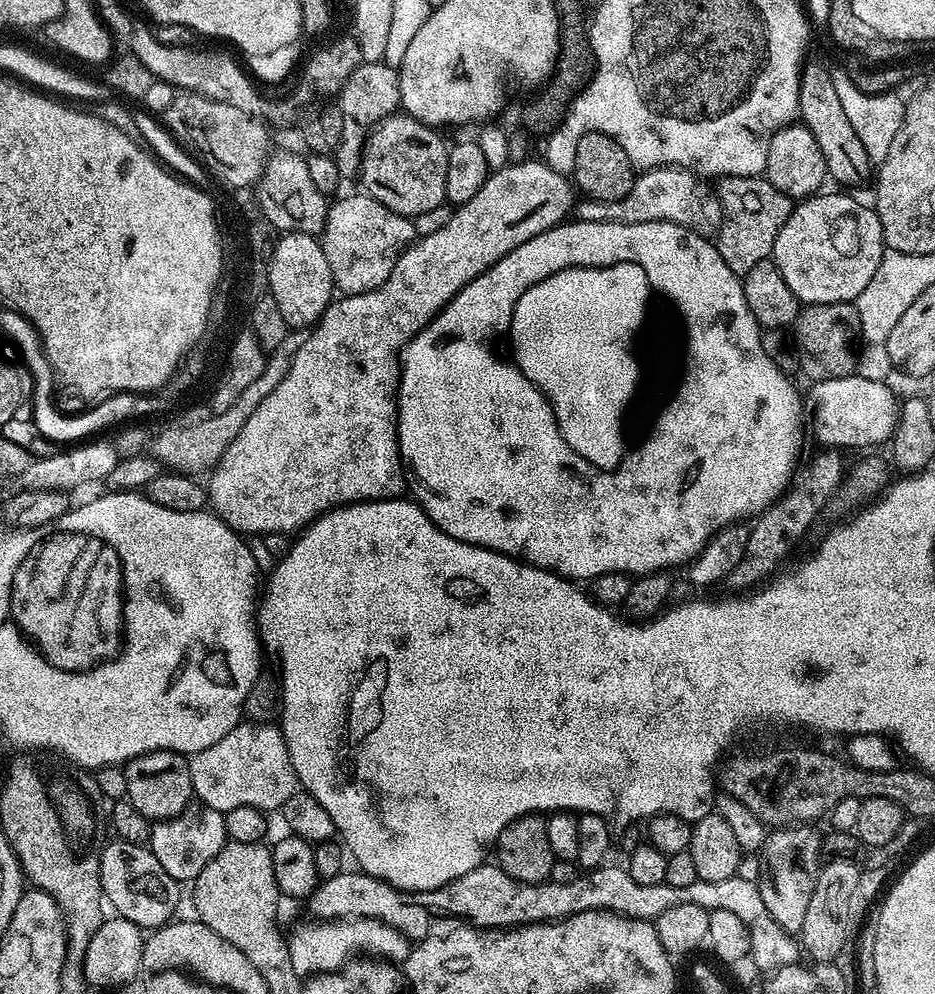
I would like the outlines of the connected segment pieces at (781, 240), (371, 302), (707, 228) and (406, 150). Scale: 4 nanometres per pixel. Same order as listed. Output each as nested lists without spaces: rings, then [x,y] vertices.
[[[827,192],[801,199],[793,207],[786,226],[778,230],[771,255],[801,305],[854,302],[874,277],[886,249],[875,207],[867,208],[840,192]]]
[[[543,159],[524,160],[521,164],[509,162],[503,168],[497,168],[489,174],[482,190],[478,190],[478,194],[474,194],[474,198],[470,198],[470,202],[459,205],[453,211],[450,222],[446,222],[446,226],[442,226],[442,230],[437,230],[436,233],[429,236],[419,237],[412,247],[407,248],[398,258],[390,278],[386,282],[382,282],[382,286],[362,294],[353,296],[344,294],[333,299],[320,321],[305,335],[302,346],[298,346],[298,354],[294,354],[286,378],[282,378],[282,382],[278,382],[278,386],[274,386],[274,394],[267,396],[262,401],[262,406],[258,406],[258,410],[254,410],[254,414],[250,414],[246,426],[242,426],[242,430],[238,430],[238,438],[234,438],[234,442],[230,442],[230,446],[224,451],[216,467],[211,469],[210,475],[207,477],[209,480],[206,480],[206,500],[211,511],[232,527],[232,531],[237,534],[249,534],[248,532],[260,532],[259,534],[292,532],[291,534],[296,534],[307,528],[316,517],[328,511],[329,508],[341,504],[357,504],[359,500],[395,500],[403,497],[406,492],[406,469],[403,460],[400,459],[400,443],[396,433],[396,398],[400,386],[399,355],[403,352],[404,345],[412,337],[418,335],[443,308],[447,308],[451,300],[466,285],[474,282],[474,278],[481,276],[487,268],[494,266],[502,258],[506,258],[506,254],[510,254],[510,250],[522,246],[522,242],[530,242],[530,238],[561,223],[573,211],[577,200],[578,196],[574,191],[573,181],[565,173],[554,170]]]
[[[675,166],[649,168],[637,175],[636,180],[632,183],[630,194],[626,194],[626,198],[617,200],[581,199],[575,205],[574,216],[575,219],[586,222],[622,222],[623,224],[657,220],[689,228],[691,232],[697,232],[699,236],[711,237],[719,232],[720,223],[724,219],[724,211],[713,189],[707,188],[703,182],[705,183],[697,173],[687,168]]]
[[[407,114],[381,120],[364,141],[358,173],[359,179],[364,179],[363,191],[382,202],[382,206],[409,218],[445,203],[449,145],[440,136],[443,135],[437,129]]]

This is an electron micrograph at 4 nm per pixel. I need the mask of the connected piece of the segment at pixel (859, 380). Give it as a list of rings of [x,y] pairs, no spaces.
[[[860,375],[817,380],[811,385],[812,432],[825,449],[864,448],[867,444],[891,441],[900,417],[900,404],[885,381],[871,381]]]

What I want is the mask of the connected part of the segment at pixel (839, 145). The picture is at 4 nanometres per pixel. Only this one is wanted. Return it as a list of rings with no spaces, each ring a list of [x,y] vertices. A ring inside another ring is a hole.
[[[809,61],[801,69],[798,116],[801,123],[815,135],[819,149],[826,158],[829,177],[833,181],[836,179],[842,184],[856,184],[868,174],[871,175],[872,161],[862,146],[862,140],[857,136],[856,128],[847,117],[842,102],[838,99],[833,75],[816,62]]]

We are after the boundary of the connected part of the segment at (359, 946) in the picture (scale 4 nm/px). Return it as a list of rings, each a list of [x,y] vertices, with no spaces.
[[[345,918],[308,923],[312,924],[302,925],[293,936],[287,937],[290,962],[294,962],[294,970],[298,970],[301,978],[319,976],[321,972],[336,972],[356,953],[368,958],[387,958],[392,962],[402,962],[410,951],[408,937],[394,930],[394,926],[386,926],[377,920]]]

